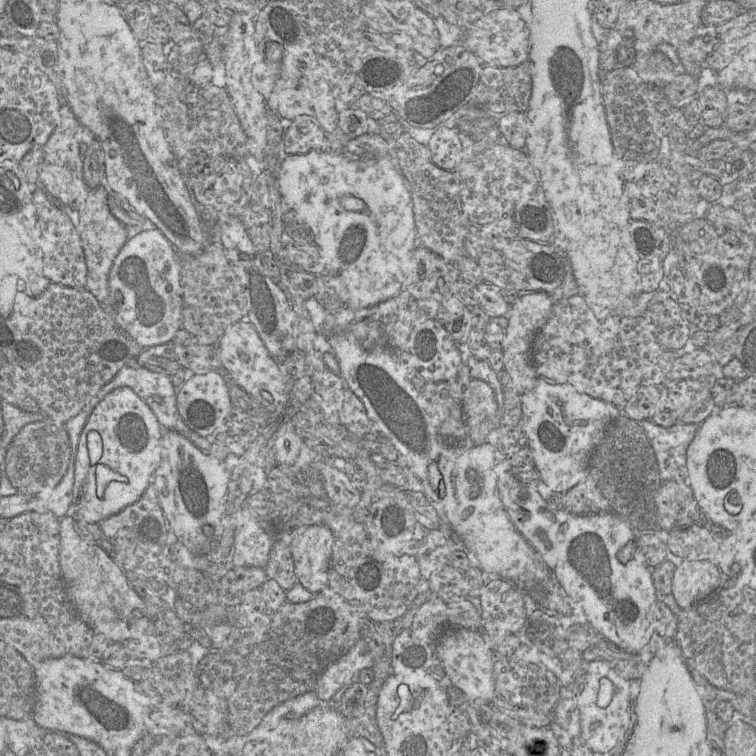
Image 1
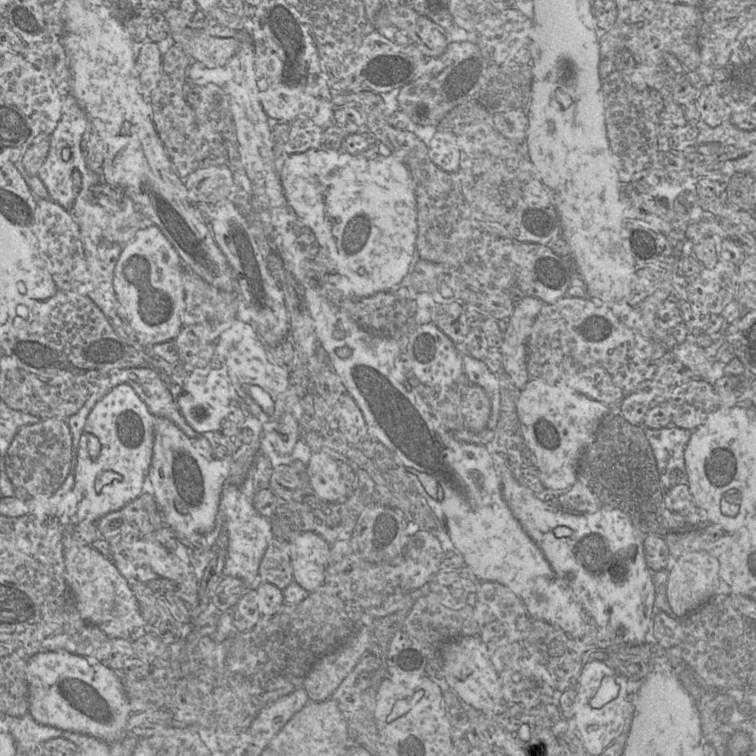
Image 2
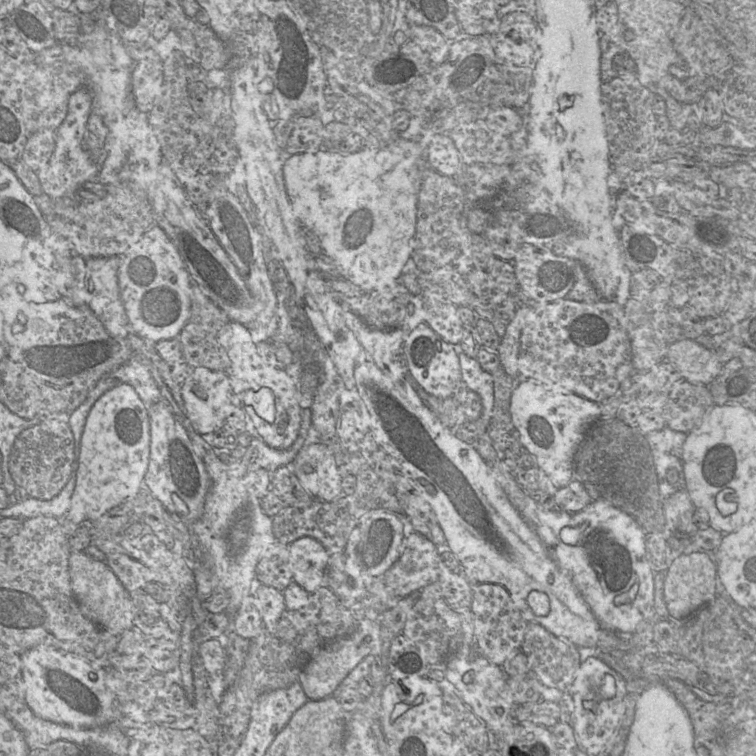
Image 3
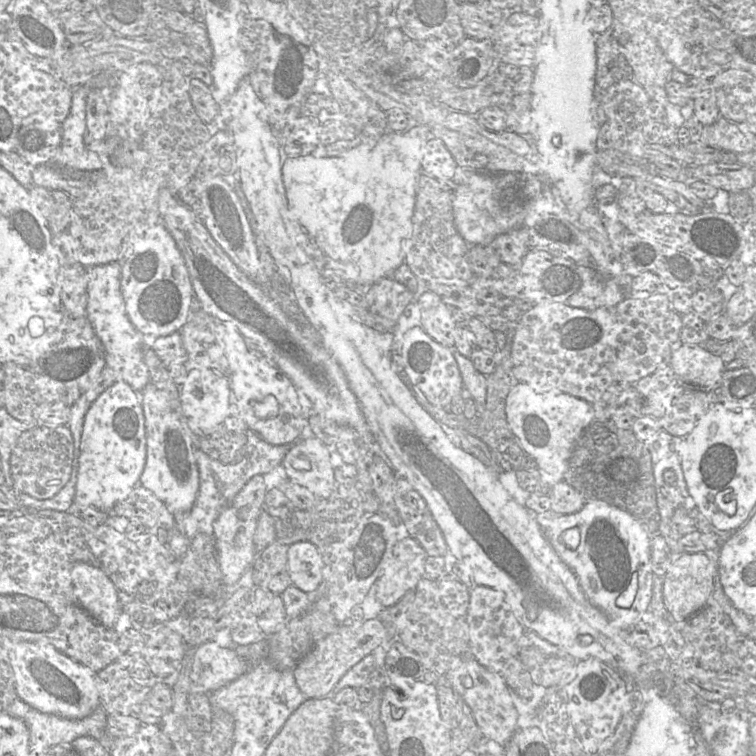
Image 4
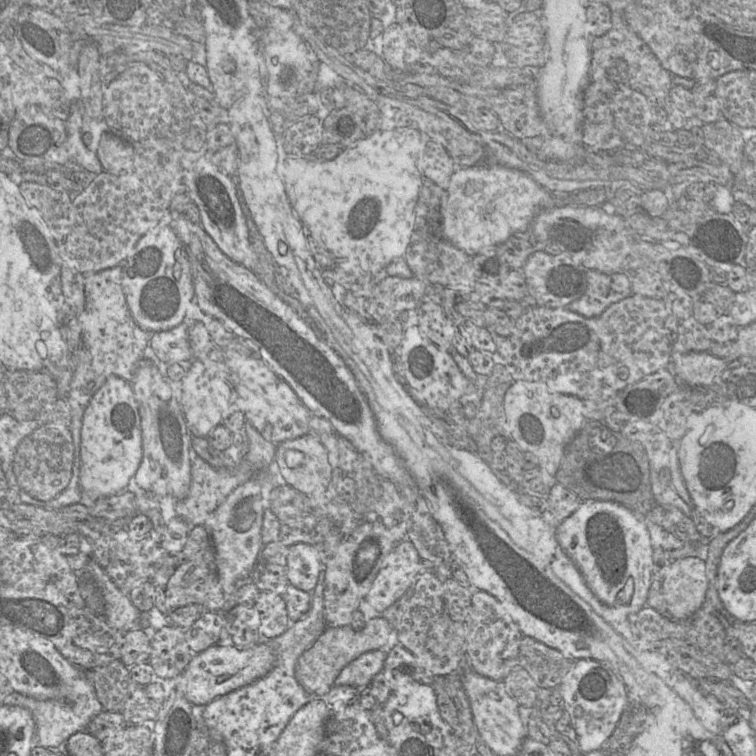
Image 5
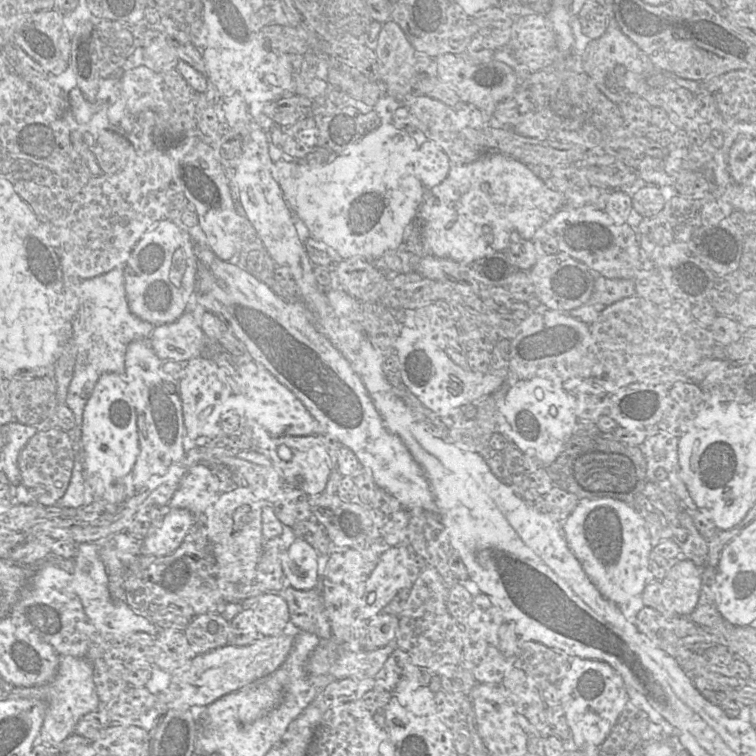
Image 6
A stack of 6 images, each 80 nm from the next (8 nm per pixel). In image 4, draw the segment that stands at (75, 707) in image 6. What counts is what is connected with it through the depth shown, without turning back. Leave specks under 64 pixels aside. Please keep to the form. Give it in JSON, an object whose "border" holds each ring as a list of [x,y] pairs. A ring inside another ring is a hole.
{"border":[[[17,698],[9,705],[2,706],[2,709],[26,723],[30,732],[30,750],[34,748],[45,748],[45,750],[49,751],[55,745],[71,744],[76,738],[81,736],[95,738],[109,750],[109,741],[114,739],[107,736],[106,722],[108,715],[101,706],[97,707],[90,715],[80,719],[43,713],[20,698]]]}

